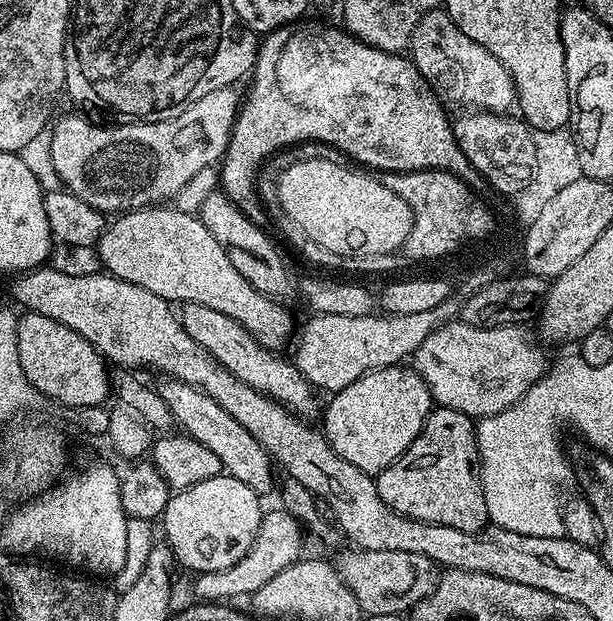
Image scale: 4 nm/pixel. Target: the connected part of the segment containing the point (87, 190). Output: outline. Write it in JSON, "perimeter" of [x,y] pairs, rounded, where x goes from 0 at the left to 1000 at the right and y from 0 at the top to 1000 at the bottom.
{"perimeter":[[[375,140],[372,143],[359,143],[357,147],[344,147],[344,153],[331,153],[331,159],[318,159],[318,166],[312,166],[312,172],[305,172],[305,179],[292,179],[292,185],[285,185],[285,192],[266,192],[253,198],[240,198],[238,195],[227,195],[222,198],[184,198],[191,201],[157,201],[152,195],[144,195],[139,188],[106,188],[93,203],[85,203],[80,221],[80,259],[86,264],[86,272],[93,277],[93,285],[101,300],[111,304],[129,320],[135,320],[135,327],[142,327],[148,333],[155,333],[162,341],[173,346],[196,346],[206,340],[220,337],[235,337],[248,332],[251,327],[269,327],[274,317],[282,317],[308,290],[313,288],[320,279],[333,275],[339,266],[352,267],[361,254],[367,251],[367,238],[374,229],[374,219],[380,209],[380,200],[387,190],[387,179],[390,174],[390,150],[388,145]]]}

